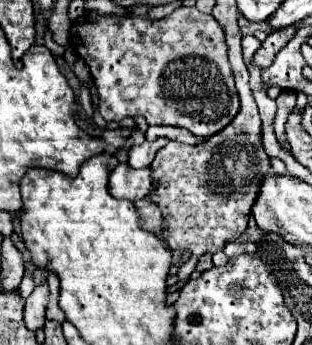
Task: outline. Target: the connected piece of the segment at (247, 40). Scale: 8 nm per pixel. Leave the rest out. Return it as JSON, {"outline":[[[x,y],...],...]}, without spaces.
{"outline":[[[244,35],[242,37],[242,51],[244,51],[244,59],[250,61],[252,55],[256,53],[256,49],[260,47],[260,41],[254,35]]]}

